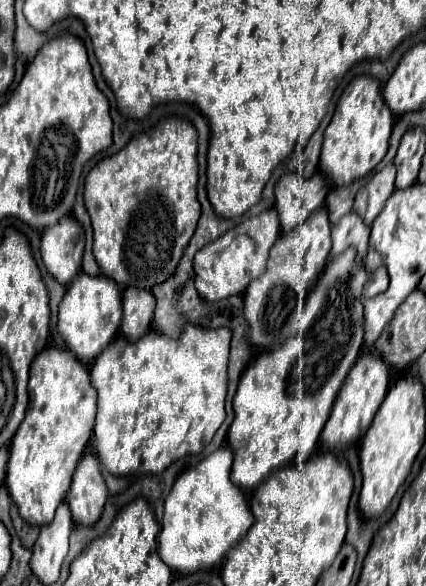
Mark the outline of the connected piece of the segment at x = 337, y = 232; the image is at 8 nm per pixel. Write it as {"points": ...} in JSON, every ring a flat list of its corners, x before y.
{"points":[[357,211,347,213,331,231,331,255,339,255,347,247,355,247,359,259,365,257,367,245,369,245,369,227,363,223]]}

